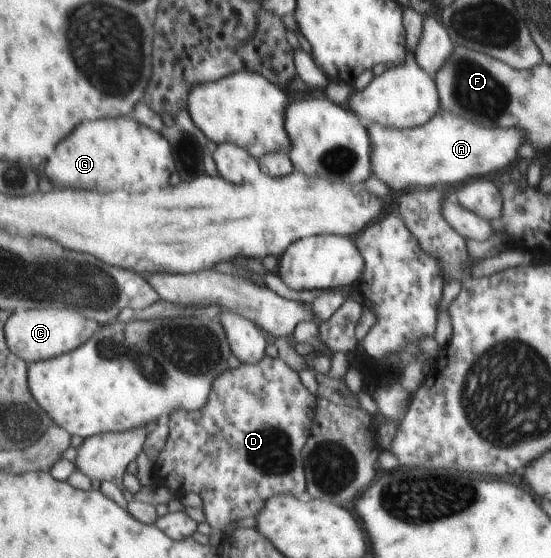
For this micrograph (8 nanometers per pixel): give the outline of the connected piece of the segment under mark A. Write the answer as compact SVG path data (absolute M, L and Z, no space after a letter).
M440 110L428 122L409 129L382 125L367 125L365 129L371 144L371 174L398 193L430 186L455 189L478 177L496 176L494 172L504 170L518 158L518 146L524 142L524 134L520 134L520 130L496 127L486 130L475 122Z

